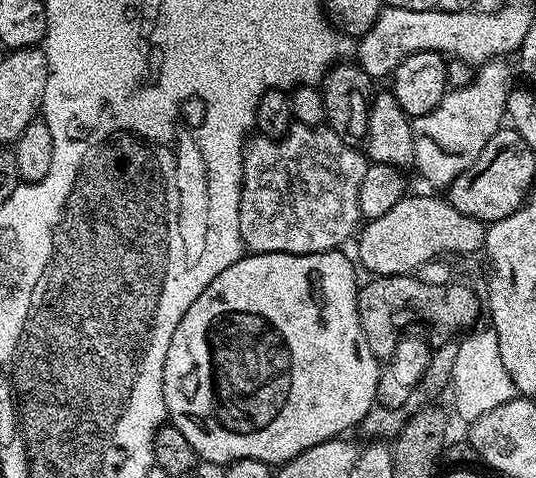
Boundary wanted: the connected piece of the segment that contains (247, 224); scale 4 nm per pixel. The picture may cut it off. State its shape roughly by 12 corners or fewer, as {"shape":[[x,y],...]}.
{"shape":[[327,125],[244,145],[252,253],[343,248],[370,163]]}

